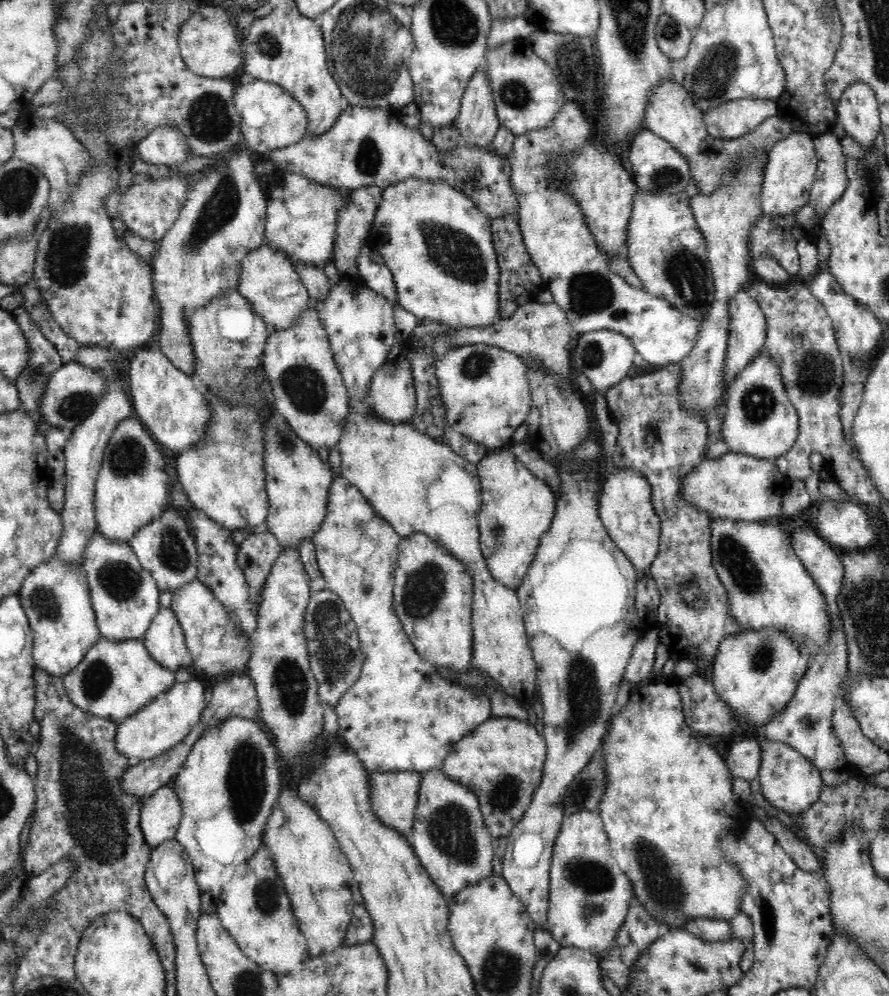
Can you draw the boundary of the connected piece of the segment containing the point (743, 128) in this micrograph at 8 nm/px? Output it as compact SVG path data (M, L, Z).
M740 98L703 112L710 137L734 140L754 130L766 118L776 116L778 103L762 98Z

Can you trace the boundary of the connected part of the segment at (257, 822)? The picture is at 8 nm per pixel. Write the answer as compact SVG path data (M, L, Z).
M228 717L202 733L171 783L182 807L175 839L184 847L195 873L201 911L217 910L217 898L235 868L261 848L268 817L282 794L278 756L270 734L259 721Z

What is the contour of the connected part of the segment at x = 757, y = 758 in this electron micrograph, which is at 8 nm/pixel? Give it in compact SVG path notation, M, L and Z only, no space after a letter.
M743 738L732 745L726 764L731 775L740 780L752 781L756 778L762 761L759 742Z

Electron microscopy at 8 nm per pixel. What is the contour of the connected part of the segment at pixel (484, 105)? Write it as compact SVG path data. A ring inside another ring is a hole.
M485 64L467 82L466 90L461 96L458 116L453 124L459 134L462 134L464 144L472 147L493 144L499 120Z

